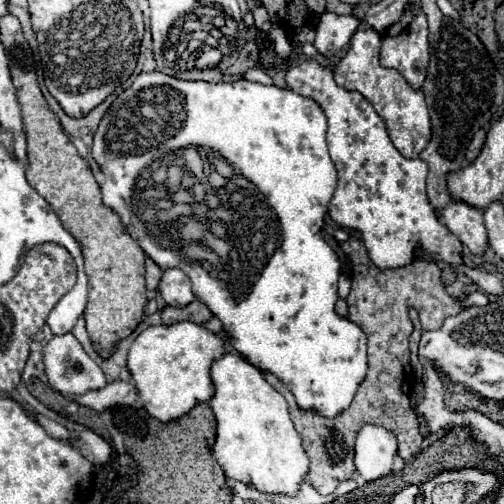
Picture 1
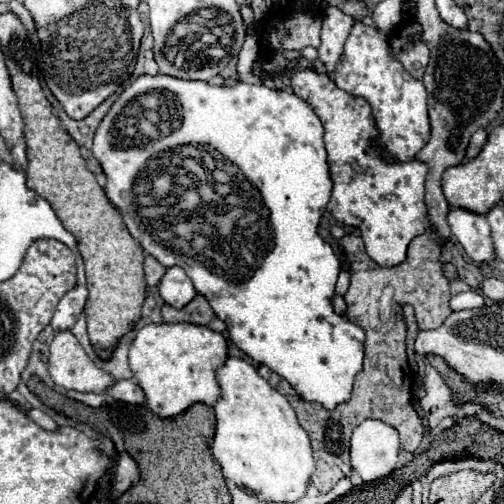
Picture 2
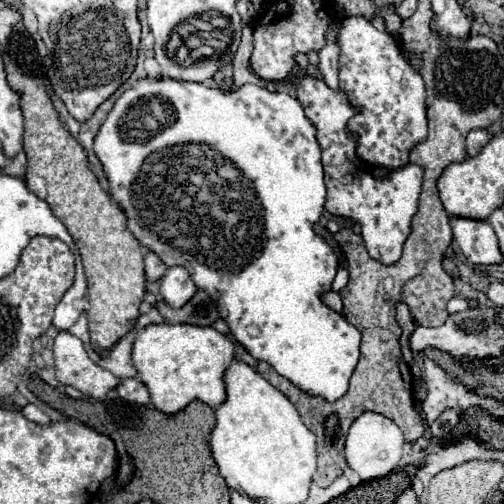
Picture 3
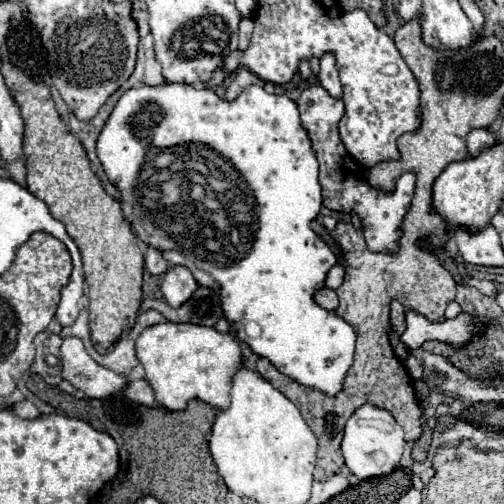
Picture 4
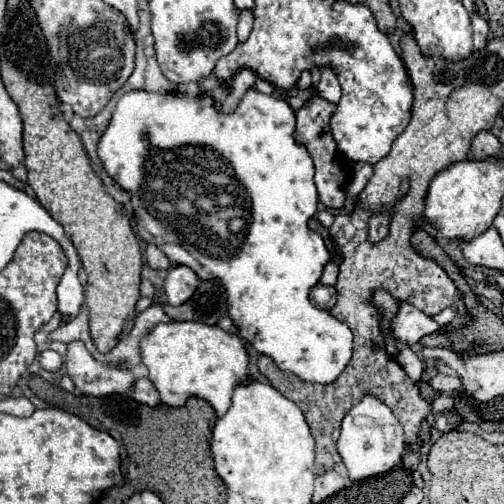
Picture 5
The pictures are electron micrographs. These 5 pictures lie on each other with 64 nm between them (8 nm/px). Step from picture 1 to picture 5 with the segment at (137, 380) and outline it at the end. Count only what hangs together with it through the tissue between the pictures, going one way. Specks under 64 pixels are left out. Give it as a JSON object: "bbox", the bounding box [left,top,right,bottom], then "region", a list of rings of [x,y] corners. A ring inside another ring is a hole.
{"bbox":[140,322,248,416],"region":[[[166,322],[158,324],[154,330],[150,330],[140,340],[142,350],[142,362],[148,368],[148,378],[156,386],[162,404],[168,404],[172,408],[184,406],[190,396],[198,396],[202,400],[208,400],[218,416],[224,416],[230,408],[230,398],[234,386],[248,376],[248,352],[238,334],[230,334],[220,330],[218,326],[208,326],[200,322]]]}

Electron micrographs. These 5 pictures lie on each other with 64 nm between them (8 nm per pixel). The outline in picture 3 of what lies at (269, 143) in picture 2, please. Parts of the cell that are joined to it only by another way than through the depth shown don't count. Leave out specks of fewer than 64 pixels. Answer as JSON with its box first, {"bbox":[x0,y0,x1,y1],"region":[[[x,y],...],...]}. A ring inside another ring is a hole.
{"bbox":[94,78,362,402],"region":[[[142,78],[132,88],[128,88],[116,100],[114,108],[108,112],[104,124],[100,126],[94,138],[94,152],[104,166],[104,174],[110,184],[110,196],[124,210],[128,218],[128,226],[138,238],[138,242],[144,244],[150,252],[154,252],[166,266],[184,266],[190,272],[196,288],[208,292],[208,296],[216,302],[218,314],[228,324],[236,342],[240,342],[256,360],[268,362],[280,376],[288,378],[294,386],[298,386],[310,396],[320,396],[326,402],[336,402],[348,392],[352,372],[360,360],[362,332],[356,326],[352,326],[342,314],[334,312],[322,302],[322,294],[332,290],[332,282],[338,270],[338,260],[332,248],[314,232],[314,224],[322,216],[324,202],[326,202],[322,148],[316,140],[316,126],[304,114],[304,108],[296,98],[284,92],[268,92],[266,88],[260,88],[256,84],[244,84],[234,92],[224,92],[218,88],[206,88],[200,82],[184,82],[184,80],[170,80],[170,78],[158,78],[158,80]]]}

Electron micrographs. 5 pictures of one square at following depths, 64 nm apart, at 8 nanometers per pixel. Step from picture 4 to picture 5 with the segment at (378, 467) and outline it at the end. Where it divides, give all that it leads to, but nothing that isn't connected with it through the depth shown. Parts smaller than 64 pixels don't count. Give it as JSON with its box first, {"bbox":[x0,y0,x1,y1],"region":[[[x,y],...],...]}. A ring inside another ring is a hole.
{"bbox":[338,396,404,480],"region":[[[364,396],[358,406],[354,406],[342,420],[342,432],[338,438],[338,452],[342,456],[344,466],[348,468],[348,476],[352,480],[364,480],[372,476],[380,476],[390,472],[392,468],[402,464],[404,454],[402,440],[402,424],[396,420],[392,410],[382,404],[374,396]]]}

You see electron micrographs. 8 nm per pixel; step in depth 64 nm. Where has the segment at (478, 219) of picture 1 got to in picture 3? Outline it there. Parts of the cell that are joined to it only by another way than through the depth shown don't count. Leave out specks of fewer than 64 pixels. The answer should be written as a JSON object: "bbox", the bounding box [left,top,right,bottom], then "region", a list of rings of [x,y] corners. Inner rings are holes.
{"bbox":[450,218,502,264],"region":[[[450,218],[454,240],[458,242],[460,250],[472,264],[496,264],[502,262],[500,248],[496,244],[496,234],[486,220],[472,220],[472,218]]]}

